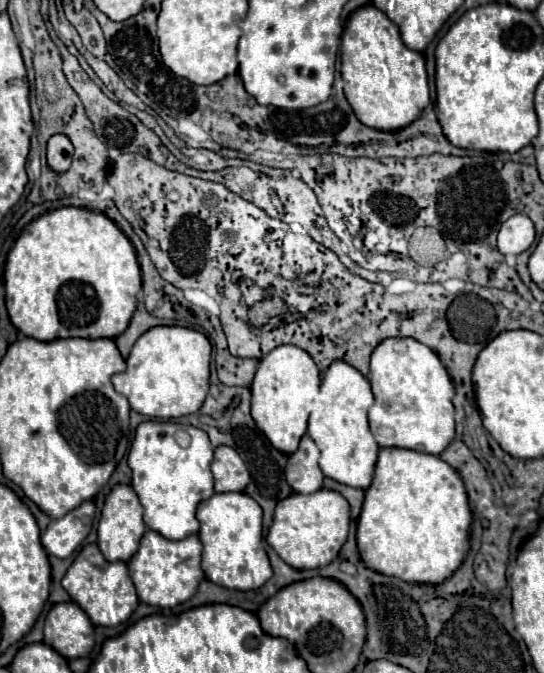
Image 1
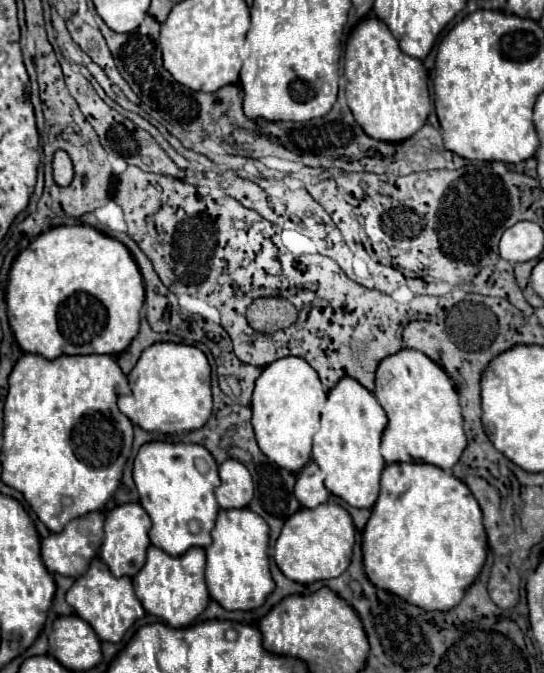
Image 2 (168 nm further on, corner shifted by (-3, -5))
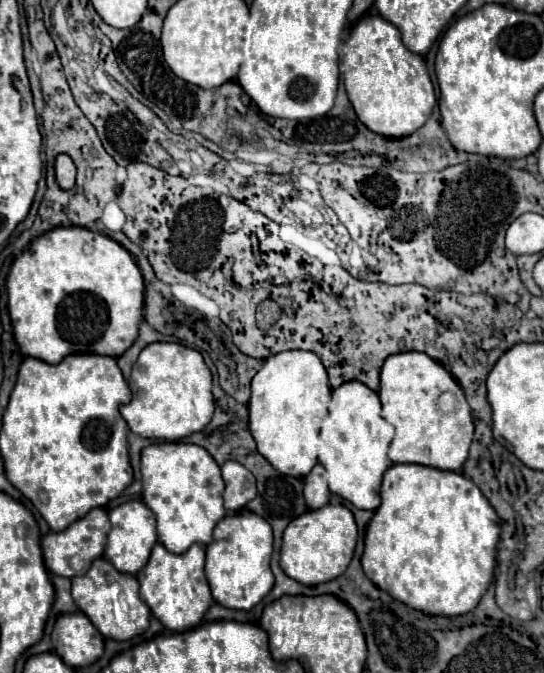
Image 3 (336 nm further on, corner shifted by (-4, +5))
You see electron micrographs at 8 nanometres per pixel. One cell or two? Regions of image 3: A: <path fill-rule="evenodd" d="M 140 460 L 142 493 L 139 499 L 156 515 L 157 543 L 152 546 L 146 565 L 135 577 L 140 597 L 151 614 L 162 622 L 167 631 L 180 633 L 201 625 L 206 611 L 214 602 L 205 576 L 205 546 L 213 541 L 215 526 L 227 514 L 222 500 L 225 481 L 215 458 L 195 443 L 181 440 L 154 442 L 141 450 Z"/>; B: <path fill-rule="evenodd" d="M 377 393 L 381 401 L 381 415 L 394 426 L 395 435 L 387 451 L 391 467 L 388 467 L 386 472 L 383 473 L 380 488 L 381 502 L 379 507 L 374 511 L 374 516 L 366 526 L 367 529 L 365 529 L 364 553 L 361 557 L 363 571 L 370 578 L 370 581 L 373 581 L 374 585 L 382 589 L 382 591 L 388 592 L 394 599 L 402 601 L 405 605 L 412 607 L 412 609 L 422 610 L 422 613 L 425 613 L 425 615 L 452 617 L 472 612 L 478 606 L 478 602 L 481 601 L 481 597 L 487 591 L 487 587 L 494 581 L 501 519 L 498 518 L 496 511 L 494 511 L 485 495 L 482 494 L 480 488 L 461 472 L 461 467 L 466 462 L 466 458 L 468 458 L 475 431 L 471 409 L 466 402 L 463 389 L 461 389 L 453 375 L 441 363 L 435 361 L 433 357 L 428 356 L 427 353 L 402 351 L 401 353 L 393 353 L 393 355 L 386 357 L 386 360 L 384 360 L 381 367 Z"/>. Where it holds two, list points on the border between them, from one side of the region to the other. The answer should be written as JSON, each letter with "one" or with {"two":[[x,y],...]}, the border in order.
{"A":{"two":[[157,542],[161,542],[171,552],[176,553],[183,552],[194,543],[204,546]]},"B":{"two":[[391,464],[396,462],[415,462],[443,470],[460,472]]}}

